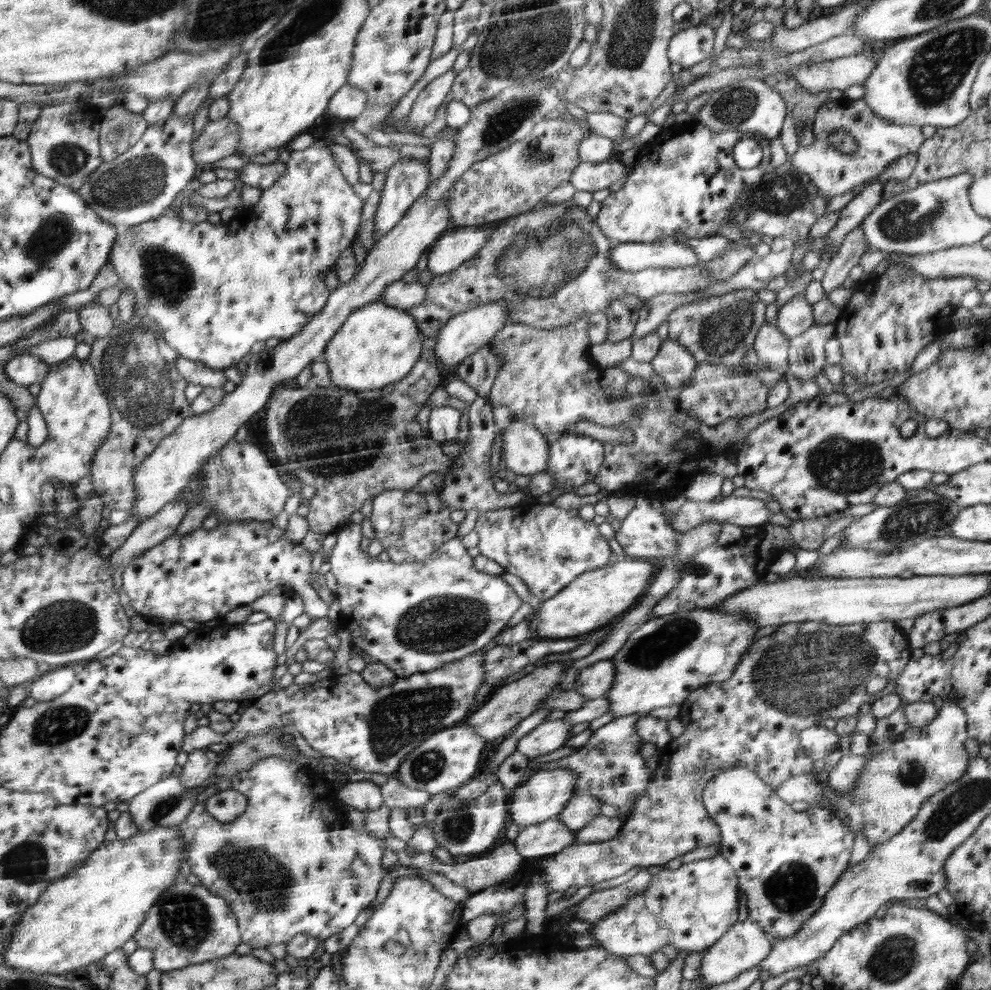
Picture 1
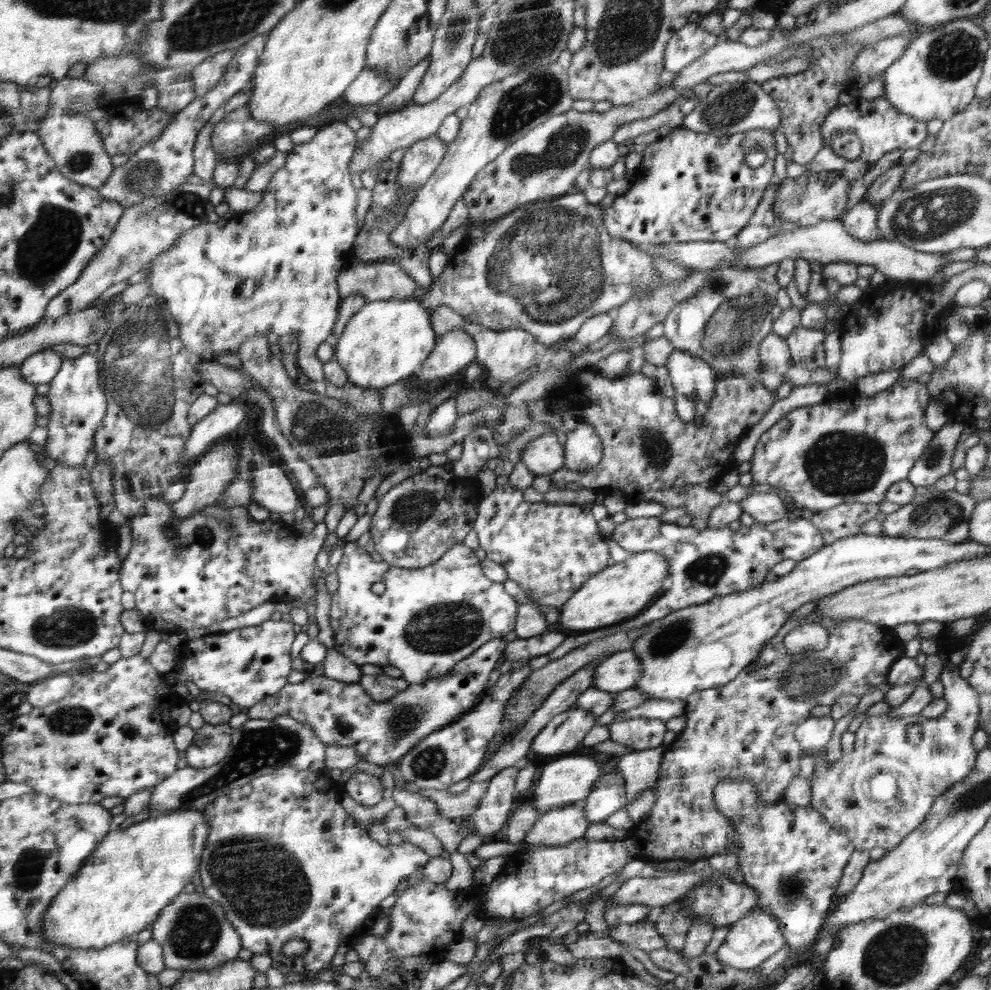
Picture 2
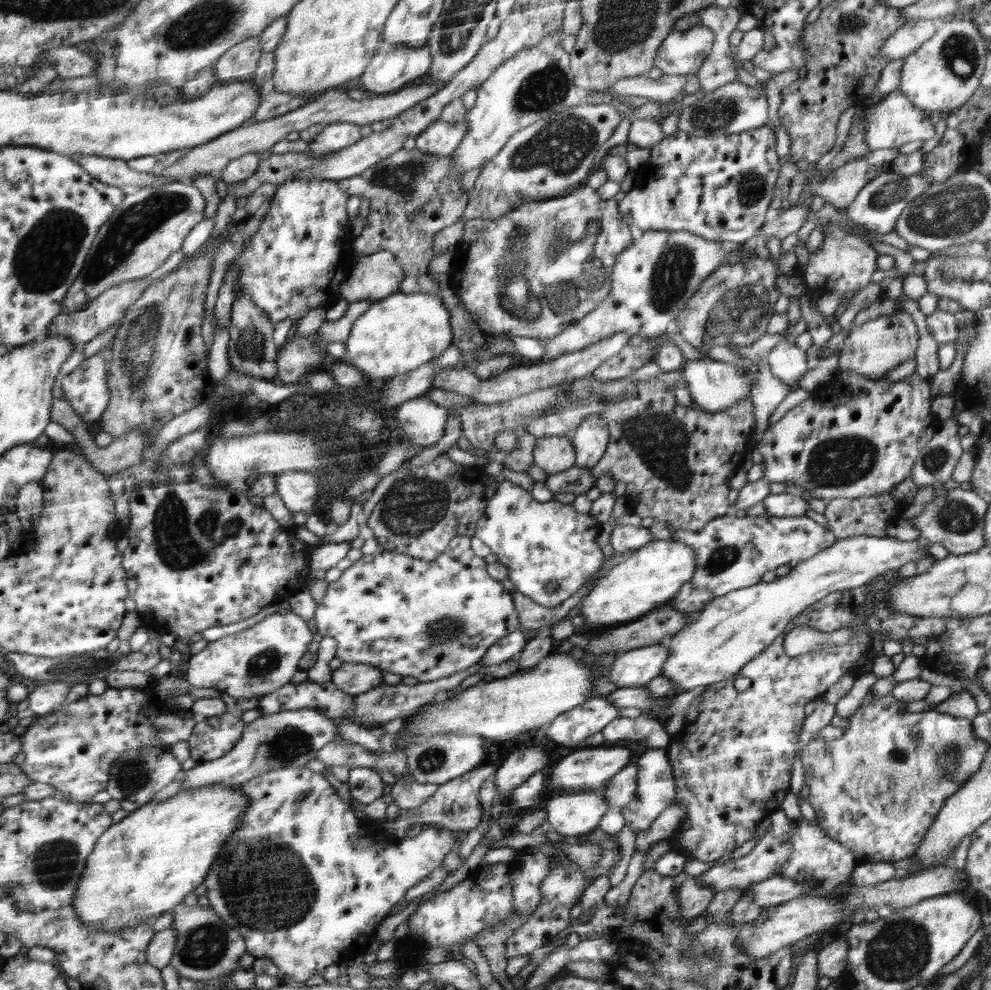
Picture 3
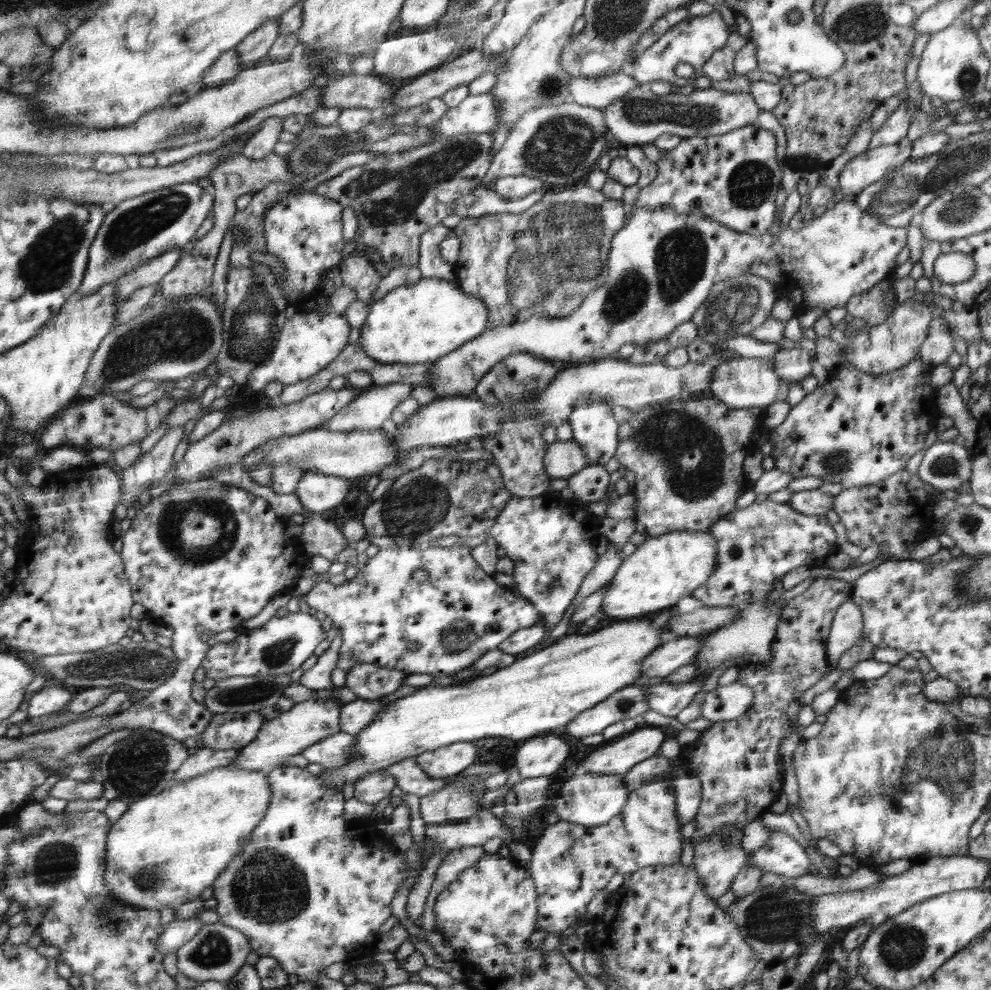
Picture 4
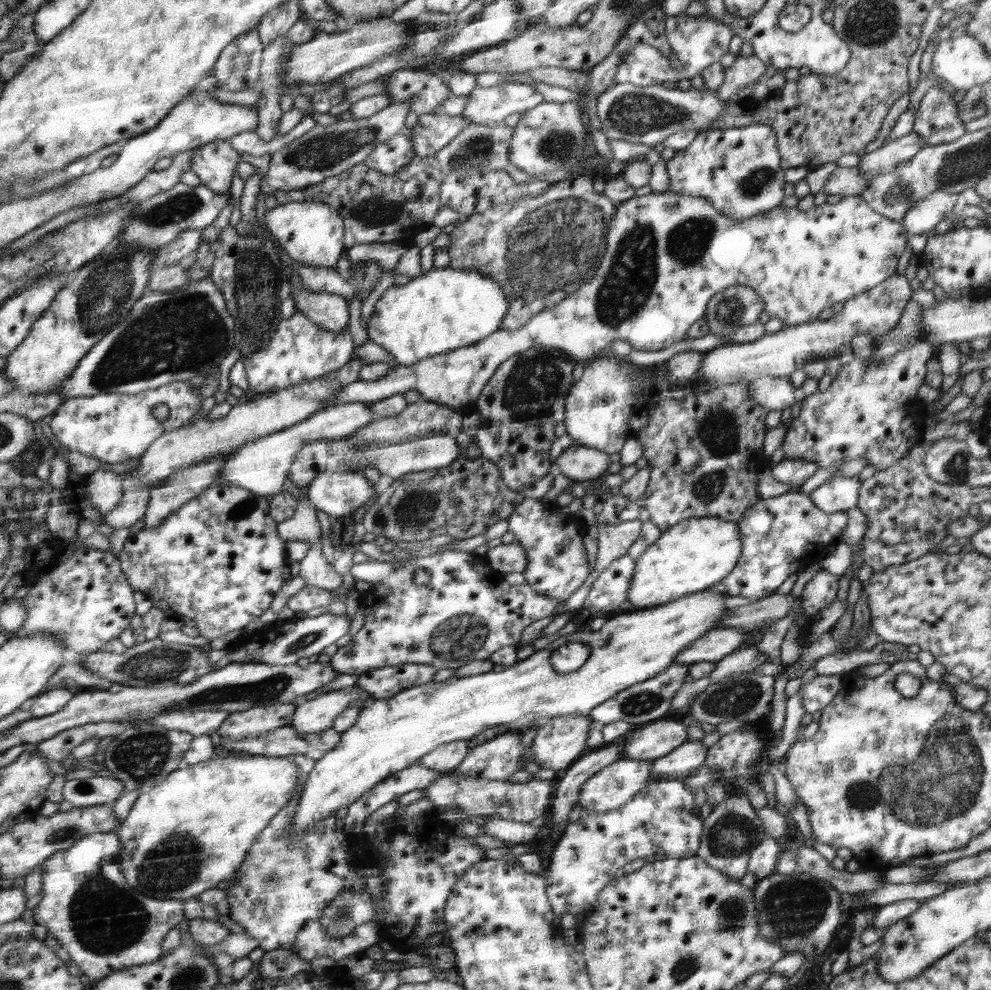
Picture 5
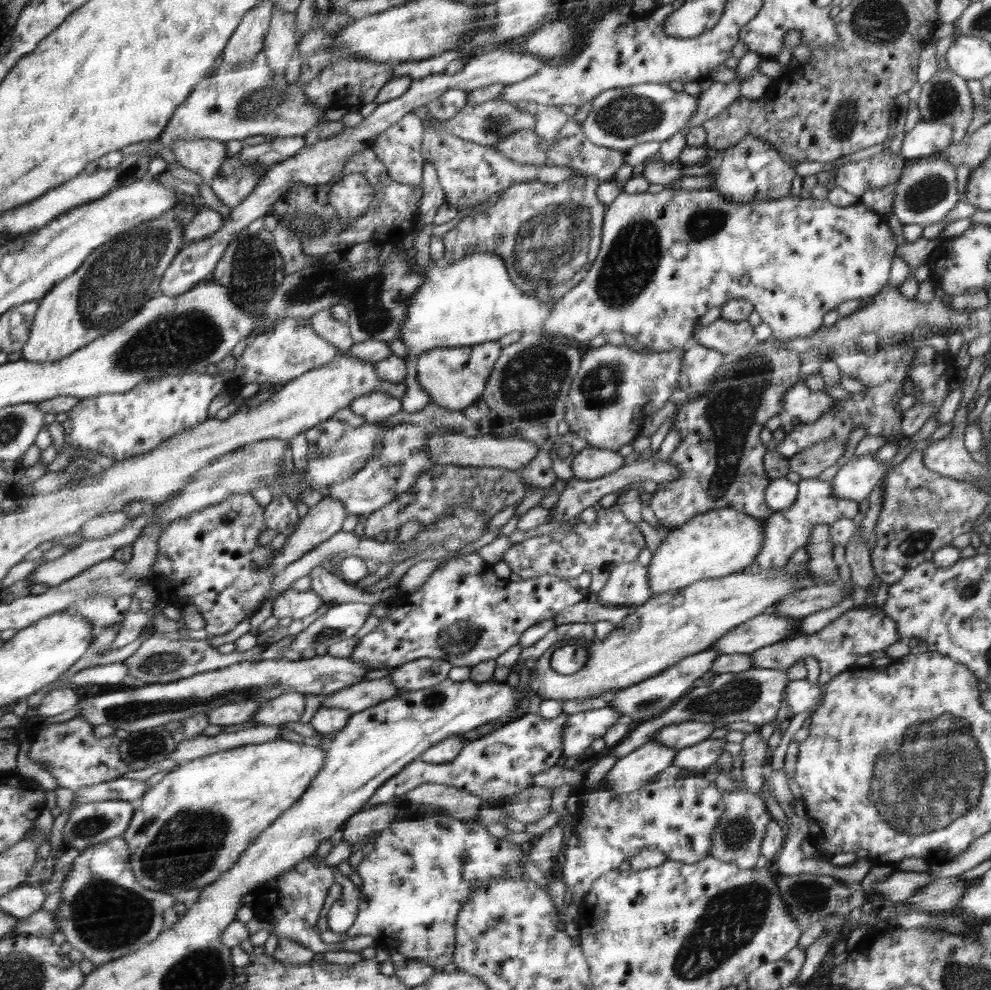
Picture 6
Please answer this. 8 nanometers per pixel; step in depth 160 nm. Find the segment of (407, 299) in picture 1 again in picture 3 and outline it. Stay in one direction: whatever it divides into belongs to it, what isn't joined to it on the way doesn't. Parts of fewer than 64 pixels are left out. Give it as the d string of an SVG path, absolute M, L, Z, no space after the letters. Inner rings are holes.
M380 251L372 255L361 257L353 262L350 273L340 288L340 298L349 303L369 300L372 303L400 291L400 282L405 277L402 265L390 251Z

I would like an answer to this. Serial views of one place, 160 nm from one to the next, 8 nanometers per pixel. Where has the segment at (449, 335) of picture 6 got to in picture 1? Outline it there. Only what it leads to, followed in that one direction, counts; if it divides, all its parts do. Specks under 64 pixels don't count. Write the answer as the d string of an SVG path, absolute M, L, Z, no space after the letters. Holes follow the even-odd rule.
M372 302L354 311L337 334L330 339L322 358L327 362L332 384L356 390L380 390L404 379L422 352L420 330L405 309Z

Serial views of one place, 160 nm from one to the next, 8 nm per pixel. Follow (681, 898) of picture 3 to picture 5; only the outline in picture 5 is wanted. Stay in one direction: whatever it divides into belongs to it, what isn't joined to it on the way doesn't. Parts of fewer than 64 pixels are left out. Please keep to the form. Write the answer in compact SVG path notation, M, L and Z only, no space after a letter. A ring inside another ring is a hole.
M740 792L731 794L725 802L717 804L706 818L705 831L701 834L701 848L697 855L708 861L712 868L729 874L730 878L742 879L747 872L750 853L766 837L755 810L748 795Z

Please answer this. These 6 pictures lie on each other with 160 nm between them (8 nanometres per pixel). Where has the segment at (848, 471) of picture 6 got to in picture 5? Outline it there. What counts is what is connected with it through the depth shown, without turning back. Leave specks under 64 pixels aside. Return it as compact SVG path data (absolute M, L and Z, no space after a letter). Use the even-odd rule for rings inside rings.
M858 475L838 476L816 488L810 493L810 497L814 506L824 512L848 510L858 504L860 488L862 488L862 482L859 481Z

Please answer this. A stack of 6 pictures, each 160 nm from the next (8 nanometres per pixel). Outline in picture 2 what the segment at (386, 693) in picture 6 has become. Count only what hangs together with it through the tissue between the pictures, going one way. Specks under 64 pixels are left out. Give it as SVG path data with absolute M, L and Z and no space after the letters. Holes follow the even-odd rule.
M282 715L266 719L248 719L233 730L227 755L214 766L192 768L180 766L174 776L164 779L149 798L149 816L171 810L203 810L211 800L223 800L226 794L259 776L283 766L318 771L325 766L325 744L314 734L311 726Z

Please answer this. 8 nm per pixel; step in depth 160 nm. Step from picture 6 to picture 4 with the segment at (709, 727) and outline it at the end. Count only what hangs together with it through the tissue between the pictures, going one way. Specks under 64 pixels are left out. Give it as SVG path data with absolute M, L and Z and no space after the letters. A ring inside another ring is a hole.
M639 724L636 730L630 735L623 736L603 747L591 750L578 762L577 773L595 772L596 774L625 774L636 766L638 762L654 756L662 746L662 743L670 737L670 734L662 731L662 727L647 724Z

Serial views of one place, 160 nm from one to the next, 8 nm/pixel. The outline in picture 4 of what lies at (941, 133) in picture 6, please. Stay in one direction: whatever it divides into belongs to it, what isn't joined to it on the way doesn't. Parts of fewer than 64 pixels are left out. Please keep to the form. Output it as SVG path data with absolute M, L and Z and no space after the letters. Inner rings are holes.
M908 137L890 145L868 149L840 171L841 198L855 200L861 190L880 180L890 169L910 159L913 143Z

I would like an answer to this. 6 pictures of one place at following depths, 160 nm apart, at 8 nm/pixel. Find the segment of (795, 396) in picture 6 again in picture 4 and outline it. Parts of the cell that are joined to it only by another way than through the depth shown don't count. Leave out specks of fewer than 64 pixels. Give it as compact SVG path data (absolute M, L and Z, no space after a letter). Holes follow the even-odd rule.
M740 358L719 364L712 373L711 383L707 386L713 397L726 406L736 409L759 407L765 409L774 401L780 400L782 382L770 362L765 358Z

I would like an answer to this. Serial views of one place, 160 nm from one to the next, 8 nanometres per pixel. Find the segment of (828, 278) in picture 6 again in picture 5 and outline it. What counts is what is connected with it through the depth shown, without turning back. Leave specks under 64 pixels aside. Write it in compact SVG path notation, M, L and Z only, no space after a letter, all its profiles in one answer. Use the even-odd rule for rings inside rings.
M652 192L643 196L635 195L617 205L614 216L612 216L612 223L610 223L606 239L604 240L606 244L605 254L601 258L601 263L595 274L589 276L585 283L581 287L578 287L578 290L576 290L574 294L566 297L562 302L559 302L556 307L540 311L523 327L517 328L516 330L500 329L490 334L489 337L471 344L468 347L457 348L454 351L444 352L442 355L434 355L428 359L422 360L421 362L411 364L410 366L399 364L396 369L392 370L392 372L382 378L377 378L371 381L358 380L349 383L339 390L339 393L333 400L333 404L335 406L350 402L372 403L397 394L404 394L404 392L408 390L417 390L420 392L422 400L424 401L436 401L447 407L452 407L458 410L467 410L476 404L481 396L481 392L486 387L486 384L493 378L493 374L497 372L497 368L500 367L505 360L510 359L511 356L519 354L519 352L521 353L525 350L529 350L531 347L534 347L535 344L541 344L542 346L548 347L550 350L566 352L567 355L570 355L570 357L574 358L577 362L583 361L585 363L611 353L610 343L614 342L614 340L625 340L633 348L638 350L662 350L663 348L672 346L672 344L676 344L676 342L682 340L688 328L690 328L690 326L692 326L692 324L698 319L705 316L708 301L712 296L729 286L746 285L752 287L759 294L759 297L765 306L764 311L770 314L771 318L779 318L780 320L783 320L786 327L815 321L825 308L831 308L836 302L844 303L845 300L850 300L855 296L861 295L897 272L896 266L898 258L902 256L904 249L908 244L908 237L908 232L905 231L904 226L900 222L889 220L888 218L885 218L885 216L878 214L878 212L873 208L870 208L870 206L864 202L861 195L849 197L842 196L841 200L836 204L829 204L826 202L823 205L816 205L814 208L808 210L798 210L797 207L789 208L778 205L776 208L773 208L768 212L755 214L744 221L734 221L728 218L725 213L722 213L720 209L714 208L713 203L703 196L686 196L684 194L674 194L673 192Z

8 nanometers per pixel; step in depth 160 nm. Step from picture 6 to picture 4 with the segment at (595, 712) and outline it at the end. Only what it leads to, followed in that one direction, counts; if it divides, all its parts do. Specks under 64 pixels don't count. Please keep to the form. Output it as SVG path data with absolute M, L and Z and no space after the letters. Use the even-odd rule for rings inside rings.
M542 734L525 740L513 758L522 780L554 774L564 764L570 754L568 737L564 740L564 736Z

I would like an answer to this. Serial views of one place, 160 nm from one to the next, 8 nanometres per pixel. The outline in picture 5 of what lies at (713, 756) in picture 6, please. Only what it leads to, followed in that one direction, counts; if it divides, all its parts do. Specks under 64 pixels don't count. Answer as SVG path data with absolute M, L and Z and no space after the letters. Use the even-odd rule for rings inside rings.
M686 741L666 756L655 758L650 769L652 780L668 779L670 776L690 777L703 765L708 749L701 741Z

